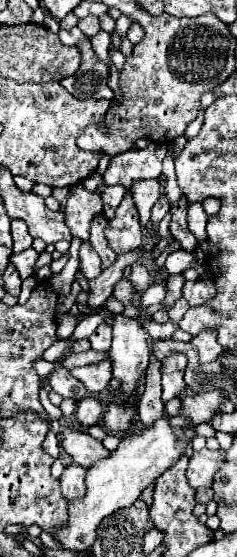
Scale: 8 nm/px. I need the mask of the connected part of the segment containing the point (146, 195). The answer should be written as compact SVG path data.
M146 180L138 182L138 186L132 186L130 192L134 194L134 202L140 212L140 222L146 224L150 220L150 208L162 198L162 186L158 180Z

